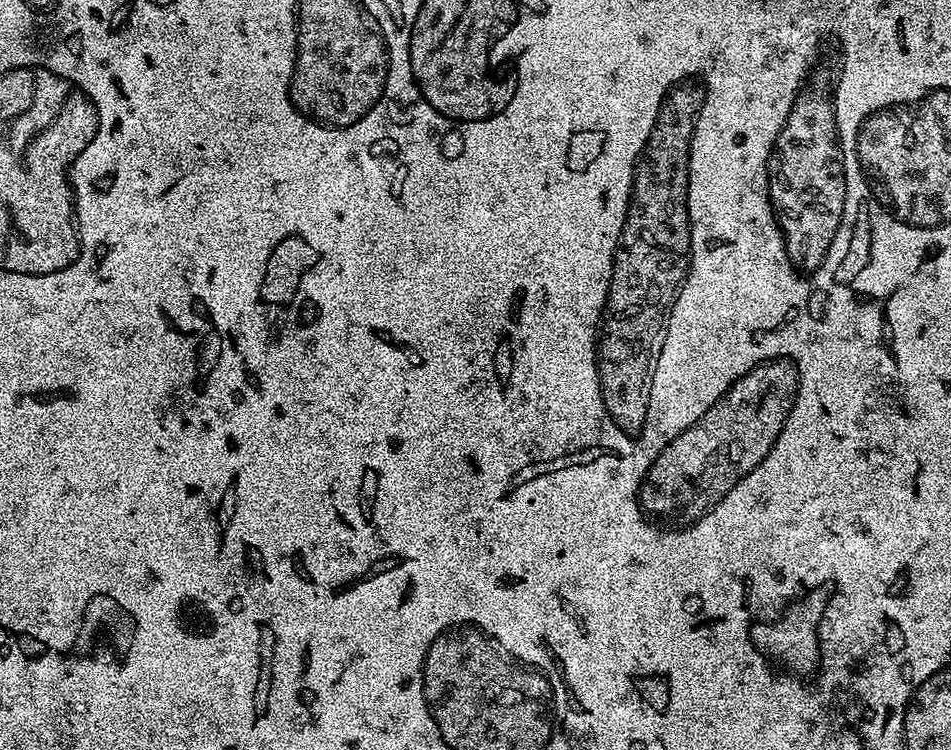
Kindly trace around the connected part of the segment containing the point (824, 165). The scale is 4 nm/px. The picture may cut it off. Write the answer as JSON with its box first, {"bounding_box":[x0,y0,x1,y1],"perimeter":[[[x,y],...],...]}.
{"bounding_box":[768,92,846,274],"perimeter":[[[804,92],[792,104],[788,121],[779,125],[776,133],[780,173],[771,177],[768,197],[772,199],[772,211],[776,213],[776,223],[784,233],[784,245],[790,262],[801,273],[811,274],[826,258],[832,245],[834,234],[840,225],[846,202],[846,182],[844,181],[844,151],[840,148],[840,137],[836,126],[836,110],[831,99],[820,92]]]}

